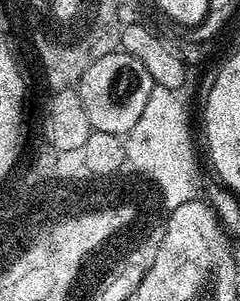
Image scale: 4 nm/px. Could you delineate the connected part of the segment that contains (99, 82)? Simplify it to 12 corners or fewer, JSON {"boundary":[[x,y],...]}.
{"boundary":[[100,57],[78,81],[91,131],[129,134],[154,86],[140,60]]}

